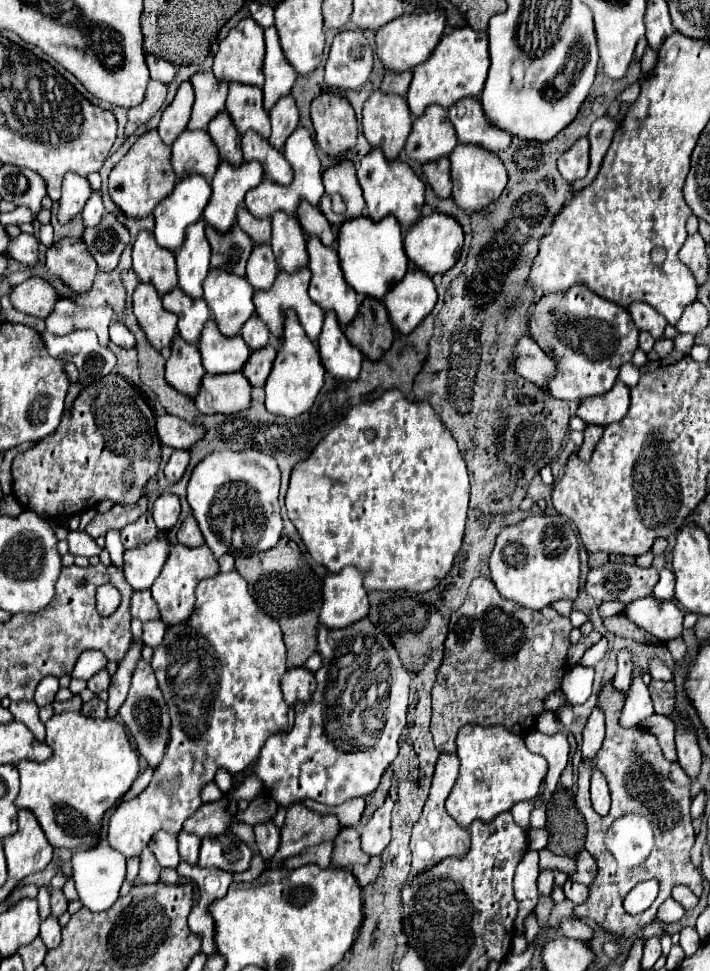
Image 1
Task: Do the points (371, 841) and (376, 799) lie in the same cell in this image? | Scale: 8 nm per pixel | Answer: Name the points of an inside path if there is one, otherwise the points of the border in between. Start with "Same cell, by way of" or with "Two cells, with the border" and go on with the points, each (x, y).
Two cells, with the border (360, 824), (366, 823), (370, 818), (372, 818), (374, 812), (376, 812), (376, 810), (380, 808), (380, 806), (386, 801), (386, 798), (389, 797)

